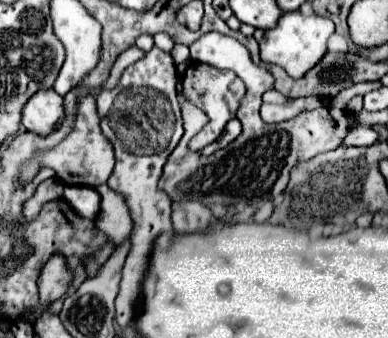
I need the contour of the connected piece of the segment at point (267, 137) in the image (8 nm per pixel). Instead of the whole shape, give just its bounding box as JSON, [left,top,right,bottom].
[158,32,356,208]

